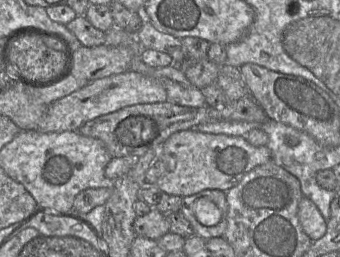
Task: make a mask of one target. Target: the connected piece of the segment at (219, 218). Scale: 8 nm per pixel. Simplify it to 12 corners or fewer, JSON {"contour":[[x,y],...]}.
{"contour":[[203,190],[183,197],[180,212],[195,235],[223,237],[225,192]]}

